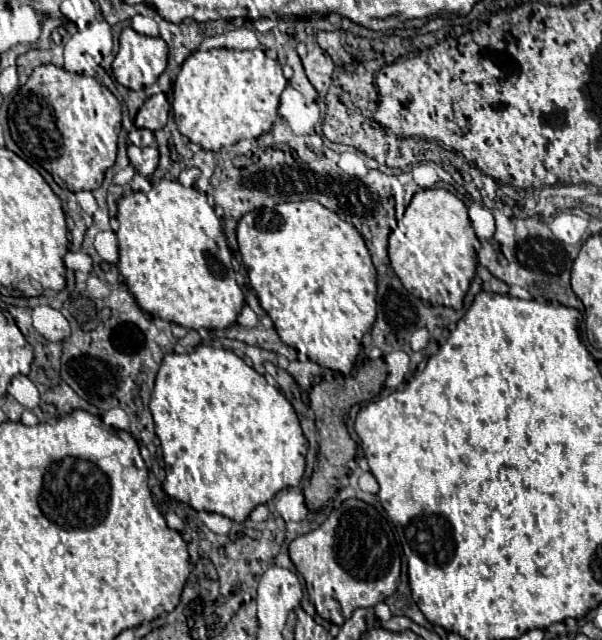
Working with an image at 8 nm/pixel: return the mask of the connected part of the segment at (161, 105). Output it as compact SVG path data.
M156 93L156 95L152 95L150 99L144 101L134 123L136 123L136 127L146 127L150 131L158 131L166 125L168 113L170 113L170 103L168 103L166 95Z

